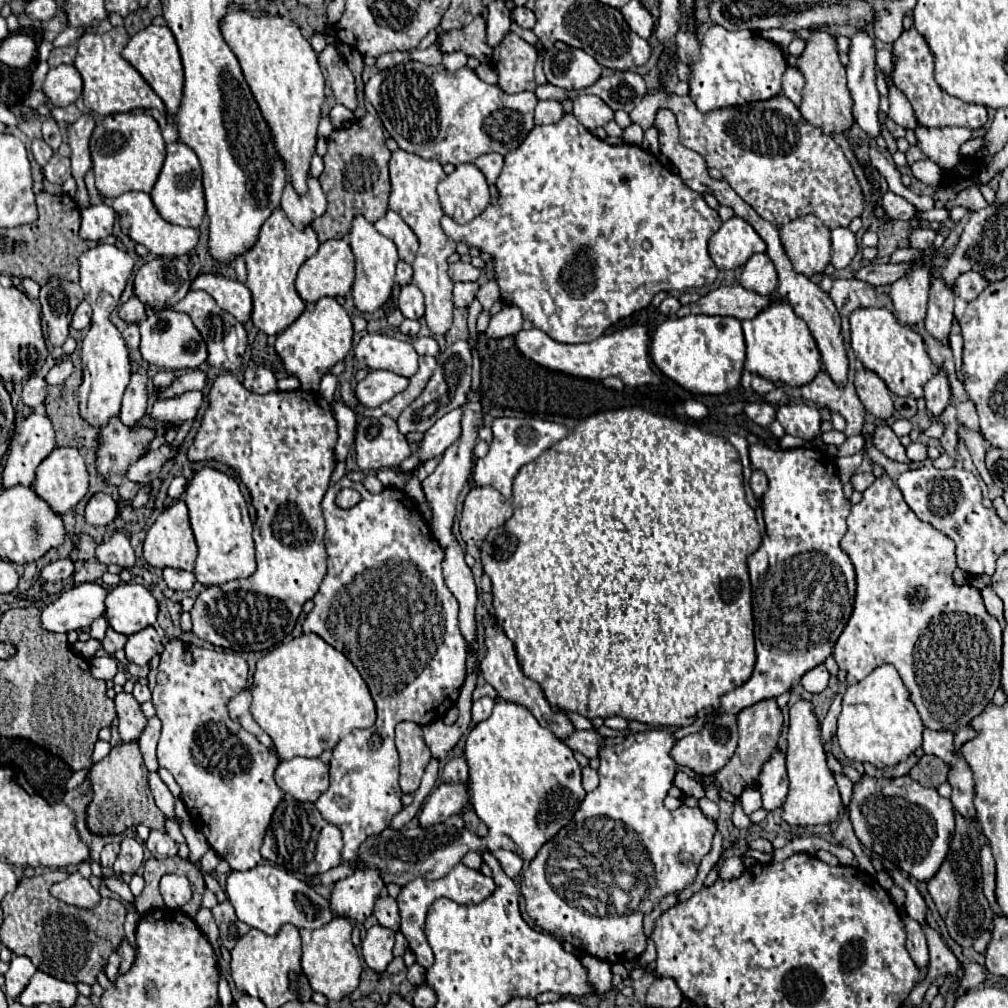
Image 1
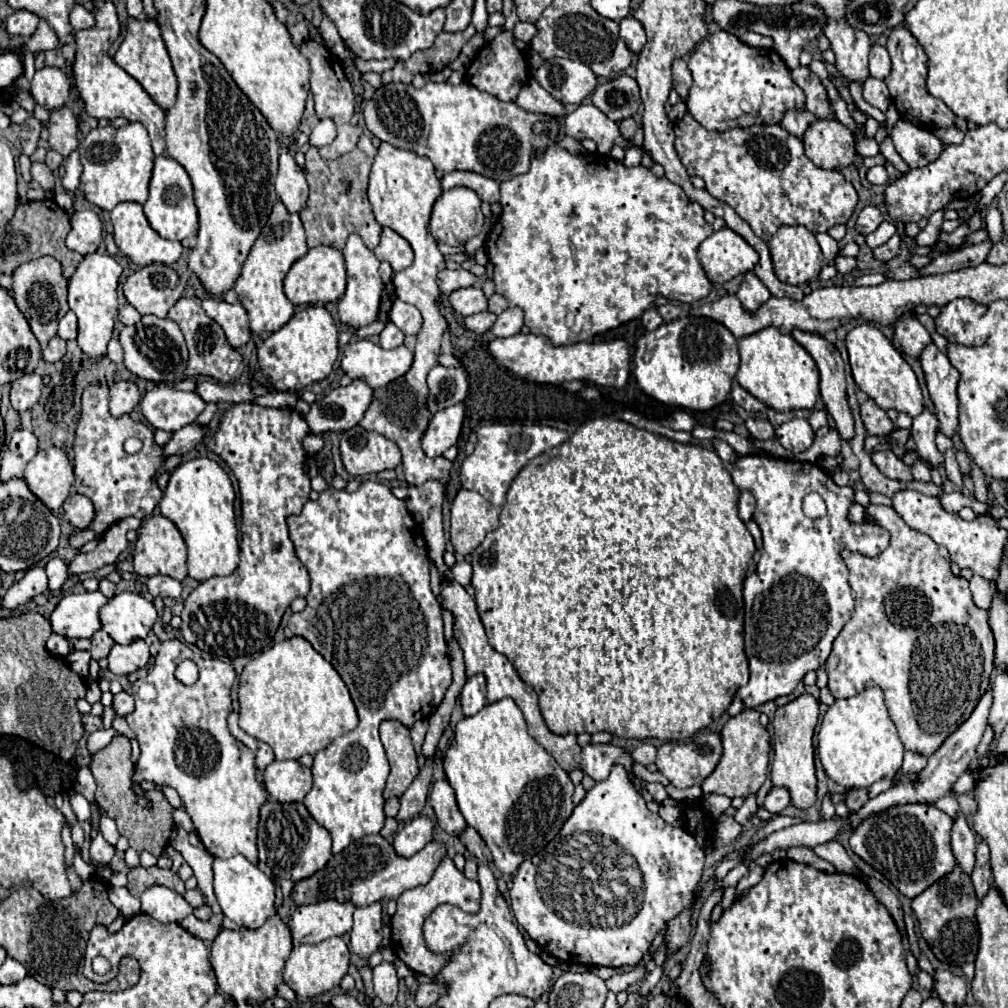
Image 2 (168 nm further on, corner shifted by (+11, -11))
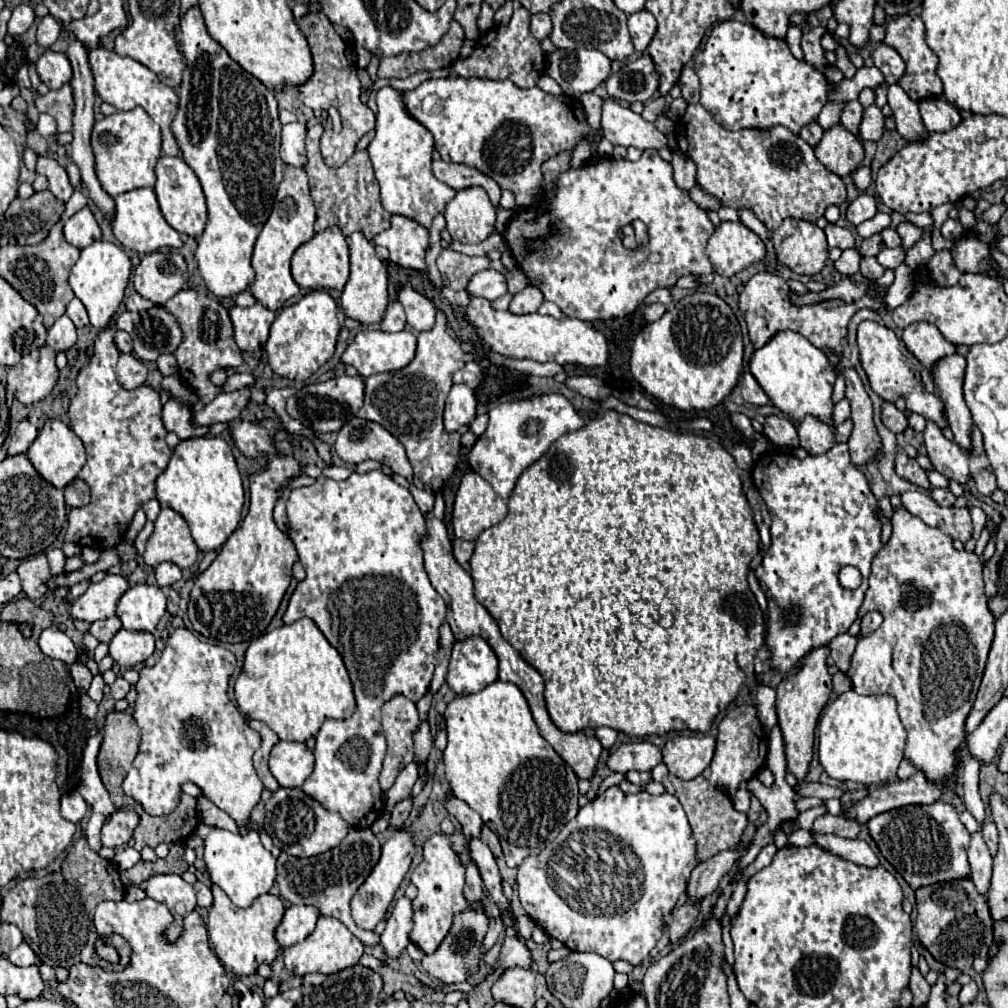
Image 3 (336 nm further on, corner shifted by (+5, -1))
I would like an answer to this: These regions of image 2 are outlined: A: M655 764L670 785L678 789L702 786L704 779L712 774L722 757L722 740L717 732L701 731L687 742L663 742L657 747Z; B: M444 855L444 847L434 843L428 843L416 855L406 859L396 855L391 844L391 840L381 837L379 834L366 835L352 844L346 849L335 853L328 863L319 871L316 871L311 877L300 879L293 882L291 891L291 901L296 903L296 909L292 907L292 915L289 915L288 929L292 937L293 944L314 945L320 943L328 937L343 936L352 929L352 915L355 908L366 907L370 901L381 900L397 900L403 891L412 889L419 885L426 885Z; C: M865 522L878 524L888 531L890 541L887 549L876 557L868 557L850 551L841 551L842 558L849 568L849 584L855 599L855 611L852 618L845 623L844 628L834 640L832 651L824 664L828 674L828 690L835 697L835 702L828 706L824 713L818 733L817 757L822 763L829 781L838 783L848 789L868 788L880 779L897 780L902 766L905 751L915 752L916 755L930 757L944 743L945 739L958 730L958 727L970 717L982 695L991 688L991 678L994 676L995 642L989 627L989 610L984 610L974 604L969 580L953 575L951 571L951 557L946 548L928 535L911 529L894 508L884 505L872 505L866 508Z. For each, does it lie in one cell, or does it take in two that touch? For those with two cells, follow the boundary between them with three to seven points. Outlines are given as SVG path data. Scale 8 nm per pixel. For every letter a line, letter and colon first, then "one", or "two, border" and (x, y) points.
A: one
B: two, border (297, 906), (334, 899), (338, 902), (350, 902), (355, 907)
C: two, border (835, 700), (877, 686), (883, 693), (887, 712), (905, 750)

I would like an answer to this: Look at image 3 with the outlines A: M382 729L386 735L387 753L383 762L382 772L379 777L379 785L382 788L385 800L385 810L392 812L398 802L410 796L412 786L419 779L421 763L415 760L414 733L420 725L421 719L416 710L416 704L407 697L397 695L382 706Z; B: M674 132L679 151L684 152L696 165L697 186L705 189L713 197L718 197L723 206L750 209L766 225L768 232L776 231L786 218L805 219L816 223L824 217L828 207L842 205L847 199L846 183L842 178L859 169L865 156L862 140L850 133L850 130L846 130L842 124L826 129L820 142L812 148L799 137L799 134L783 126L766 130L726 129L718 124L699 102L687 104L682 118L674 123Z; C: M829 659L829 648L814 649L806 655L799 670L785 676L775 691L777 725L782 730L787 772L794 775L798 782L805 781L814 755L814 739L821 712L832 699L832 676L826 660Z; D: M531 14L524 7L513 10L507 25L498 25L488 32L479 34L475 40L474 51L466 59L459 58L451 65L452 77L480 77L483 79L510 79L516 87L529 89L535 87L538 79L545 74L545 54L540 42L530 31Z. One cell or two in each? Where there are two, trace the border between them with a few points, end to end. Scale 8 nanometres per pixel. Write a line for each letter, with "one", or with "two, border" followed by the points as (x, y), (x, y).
A: two, border (414, 760), (395, 777), (394, 782), (383, 792)
B: two, border (813, 148), (815, 156), (828, 169), (835, 172), (841, 178)
C: one
D: one

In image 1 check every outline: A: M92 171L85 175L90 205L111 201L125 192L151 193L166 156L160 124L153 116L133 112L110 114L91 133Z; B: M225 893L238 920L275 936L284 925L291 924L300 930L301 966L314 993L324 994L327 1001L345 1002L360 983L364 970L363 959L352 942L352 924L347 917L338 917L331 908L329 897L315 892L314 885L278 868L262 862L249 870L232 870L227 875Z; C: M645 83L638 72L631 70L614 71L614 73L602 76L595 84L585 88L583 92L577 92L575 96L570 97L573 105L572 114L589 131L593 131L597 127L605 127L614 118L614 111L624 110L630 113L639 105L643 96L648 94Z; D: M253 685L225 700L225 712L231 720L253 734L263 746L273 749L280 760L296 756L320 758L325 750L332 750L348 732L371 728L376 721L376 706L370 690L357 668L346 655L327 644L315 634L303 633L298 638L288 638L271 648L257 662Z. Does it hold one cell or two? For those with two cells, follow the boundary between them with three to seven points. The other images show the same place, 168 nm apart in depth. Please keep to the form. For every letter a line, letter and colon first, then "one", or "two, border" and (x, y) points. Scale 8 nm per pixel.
A: two, border (91, 171), (96, 189), (107, 201)
B: two, border (338, 918), (325, 923), (321, 927), (313, 929), (302, 928), (300, 930)
C: two, border (583, 92), (593, 93), (600, 97), (614, 110)
D: two, border (250, 689), (249, 713), (268, 735), (273, 748)

